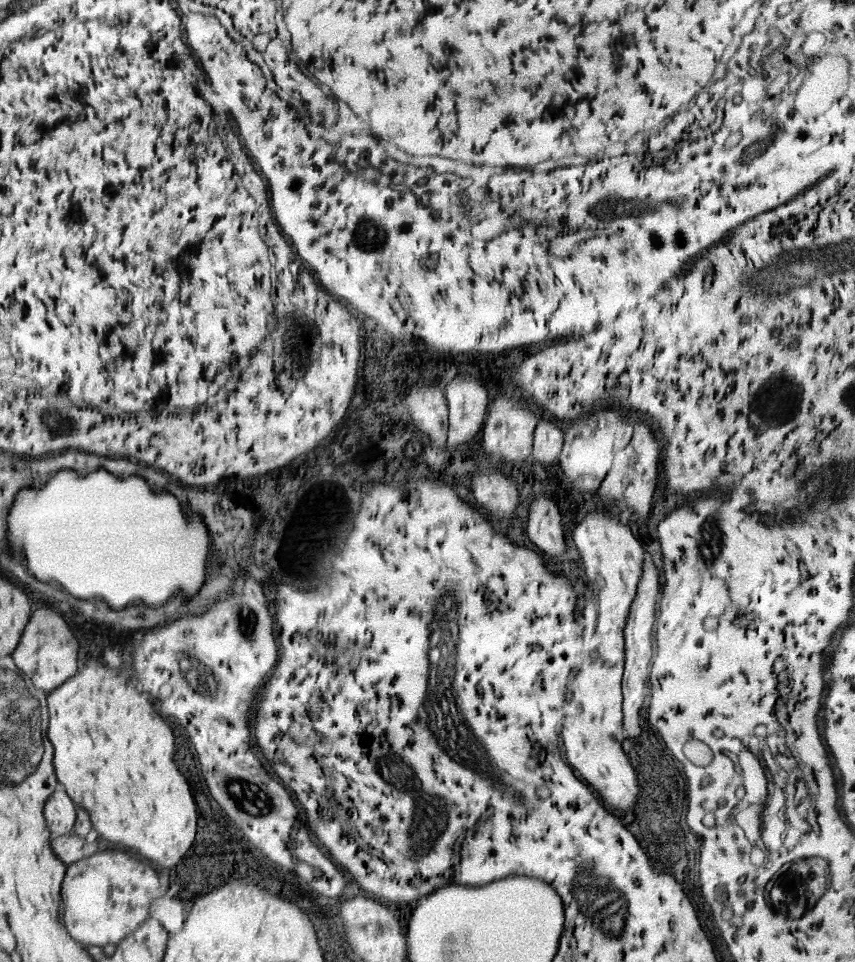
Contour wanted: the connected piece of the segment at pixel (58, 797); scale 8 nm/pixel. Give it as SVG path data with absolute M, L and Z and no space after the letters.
M58 787L44 805L46 824L54 837L70 833L75 825L77 812L74 802L64 788Z

